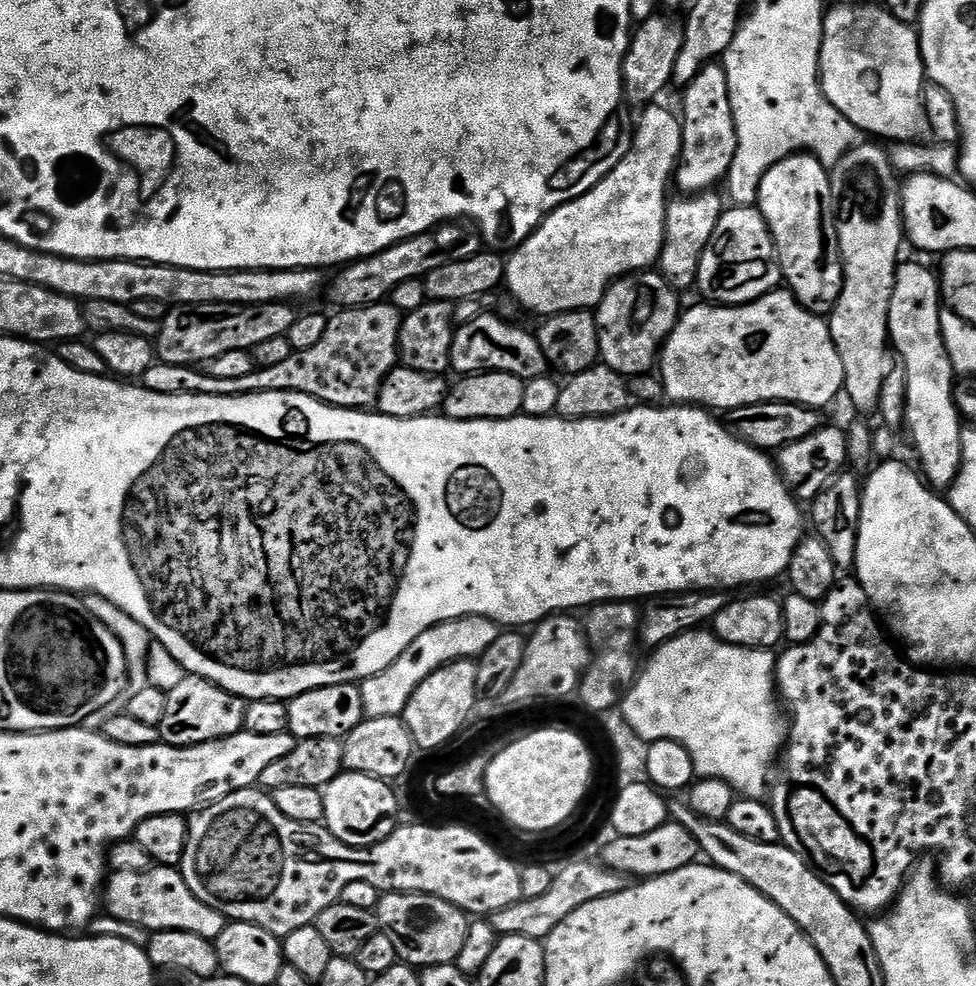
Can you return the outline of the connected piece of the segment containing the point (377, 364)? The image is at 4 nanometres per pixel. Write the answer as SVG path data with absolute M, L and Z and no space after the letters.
M391 302L365 308L346 308L335 313L326 326L326 334L310 350L293 352L286 362L269 368L257 368L246 378L214 378L206 370L193 366L152 364L142 378L143 387L154 394L194 394L195 396L245 396L251 392L297 392L335 408L367 409L375 405L386 378L400 359L400 321L402 313Z

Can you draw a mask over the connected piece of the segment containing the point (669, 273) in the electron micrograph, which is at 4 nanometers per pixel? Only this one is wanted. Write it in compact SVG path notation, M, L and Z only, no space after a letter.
M709 190L707 192L698 192L695 194L684 194L679 197L681 200L673 199L671 203L669 203L666 222L664 223L664 245L660 251L658 268L664 279L677 290L683 290L683 288L688 287L691 289L696 283L696 275L700 269L702 254L706 250L706 246L714 234L714 226L718 226L720 216L726 211L725 201L722 199L722 196L722 201L720 201L718 193L719 191Z

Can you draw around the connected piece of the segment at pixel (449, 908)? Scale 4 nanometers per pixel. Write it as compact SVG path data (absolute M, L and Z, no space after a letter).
M385 892L374 911L379 931L394 941L394 950L403 963L417 970L456 963L470 923L469 913L458 906L421 892Z

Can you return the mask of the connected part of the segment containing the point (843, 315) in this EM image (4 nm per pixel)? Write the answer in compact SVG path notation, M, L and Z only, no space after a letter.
M857 143L855 148L846 153L837 164L830 168L830 205L836 221L836 241L840 247L840 257L844 263L844 281L842 294L838 294L838 302L827 313L828 329L832 335L834 346L838 350L838 358L842 358L844 371L843 395L857 408L857 413L875 413L880 407L882 382L890 371L890 341L888 338L888 315L890 314L890 294L894 290L896 270L901 263L900 243L905 243L904 221L900 214L900 189L897 173L892 171L892 163L888 160L887 151L879 143Z

